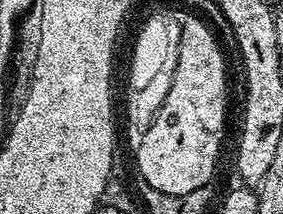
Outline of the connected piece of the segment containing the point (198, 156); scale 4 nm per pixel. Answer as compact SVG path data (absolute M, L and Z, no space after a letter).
M188 17L182 19L181 52L177 56L177 72L173 72L173 84L169 88L169 96L165 96L165 104L157 112L149 132L145 132L145 136L134 147L135 166L139 169L140 174L138 177L153 188L157 188L157 192L184 194L185 192L193 192L193 188L201 188L212 181L210 178L215 174L215 161L219 158L219 145L223 142L223 125L227 122L227 62L223 59L223 54L225 54L224 47L220 46L213 36L213 32L209 32L209 28L205 28L205 24L201 24L201 20Z

